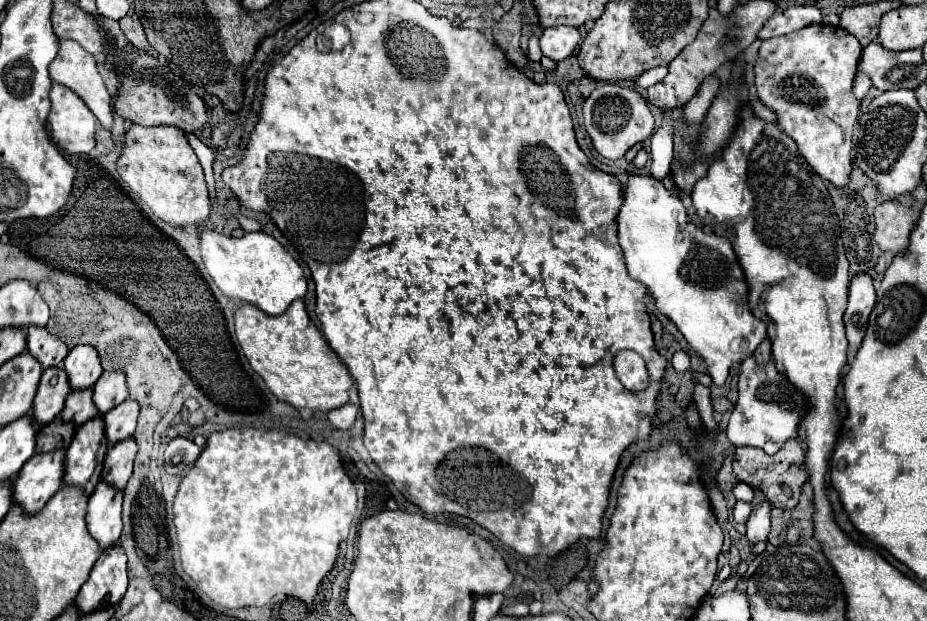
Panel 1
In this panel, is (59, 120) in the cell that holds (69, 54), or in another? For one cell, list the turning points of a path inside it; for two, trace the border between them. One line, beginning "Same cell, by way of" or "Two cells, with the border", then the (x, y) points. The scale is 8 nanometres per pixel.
Two cells, with the border (53, 81), (67, 86), (84, 100), (86, 106), (90, 108), (92, 114), (97, 118), (98, 127)

